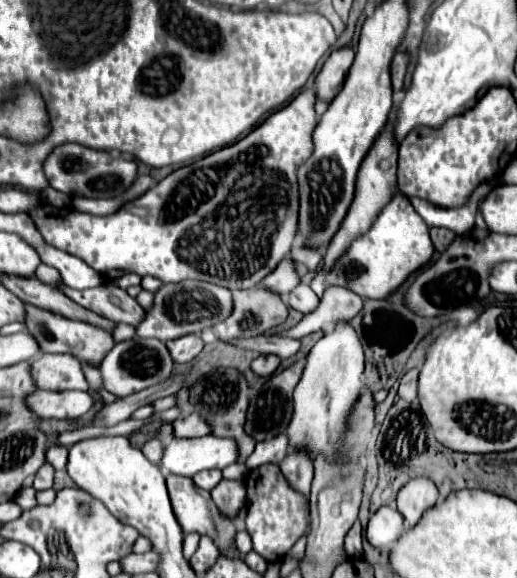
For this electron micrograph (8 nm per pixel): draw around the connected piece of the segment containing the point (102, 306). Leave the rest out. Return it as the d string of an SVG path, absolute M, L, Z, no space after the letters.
M105 281L99 287L91 287L83 291L75 291L69 289L67 285L61 285L61 291L75 303L83 305L85 309L91 309L115 323L139 325L145 317L145 309L133 297L129 297L125 289L117 287L111 281Z

